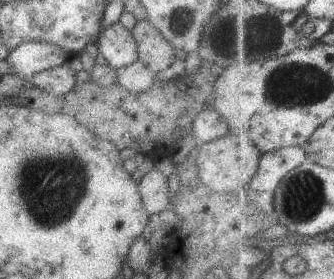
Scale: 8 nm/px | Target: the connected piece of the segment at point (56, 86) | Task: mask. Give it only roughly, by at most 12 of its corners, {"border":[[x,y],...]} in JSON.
{"border":[[63,64],[29,81],[54,96],[69,93],[77,81]]}

